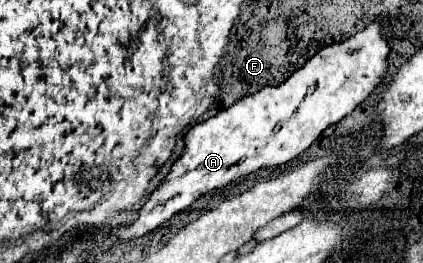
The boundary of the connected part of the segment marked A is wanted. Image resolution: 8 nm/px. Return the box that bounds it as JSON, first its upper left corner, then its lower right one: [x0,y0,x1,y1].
[112,23,390,239]

